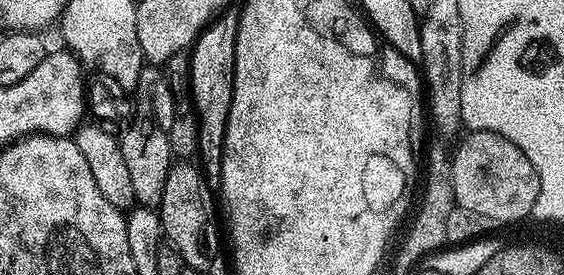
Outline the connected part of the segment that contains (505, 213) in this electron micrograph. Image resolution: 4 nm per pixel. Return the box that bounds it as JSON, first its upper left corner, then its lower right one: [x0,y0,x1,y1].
[451,131,540,225]

